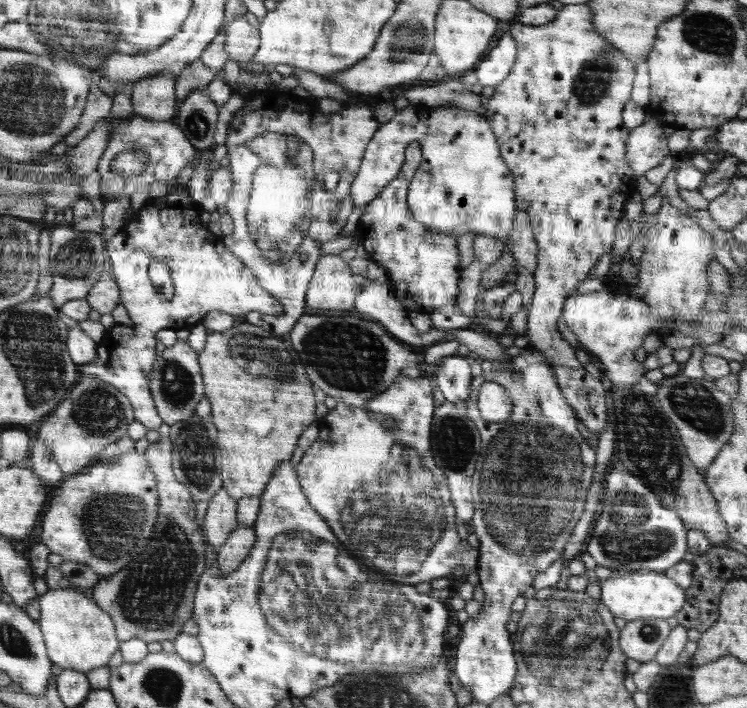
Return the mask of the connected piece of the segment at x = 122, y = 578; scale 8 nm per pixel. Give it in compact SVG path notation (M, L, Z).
M161 437L146 448L145 456L155 475L160 512L148 546L132 562L132 578L130 568L122 568L112 577L99 578L93 588L92 600L112 616L118 640L173 641L182 633L184 622L191 619L192 606L196 606L196 584L207 566L205 534L198 515L194 514L192 492L172 471L172 452L169 438Z

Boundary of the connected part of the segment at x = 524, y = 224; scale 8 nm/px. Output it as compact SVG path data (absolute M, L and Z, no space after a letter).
M517 209L513 233L506 242L508 250L518 259L519 266L524 266L528 272L534 272L538 258L538 243L531 230L530 218L526 212Z

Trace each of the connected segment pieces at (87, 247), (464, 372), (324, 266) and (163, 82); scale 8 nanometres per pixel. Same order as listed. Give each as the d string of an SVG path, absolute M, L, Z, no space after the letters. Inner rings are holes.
M72 225L60 226L51 230L51 261L54 275L53 297L58 308L68 301L86 298L93 286L101 280L101 275L109 271L108 242L101 233L77 232Z
M454 354L442 358L438 363L436 386L446 401L462 405L470 396L472 379L466 356Z
M325 254L317 262L306 302L311 313L322 310L348 312L348 308L357 304L352 272L339 255Z
M170 72L144 78L134 86L134 114L150 120L169 121L176 114L176 77Z

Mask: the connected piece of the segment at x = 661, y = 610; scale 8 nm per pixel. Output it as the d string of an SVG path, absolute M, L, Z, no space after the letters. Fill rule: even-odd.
M636 571L623 573L610 577L600 582L600 584L600 600L616 616L627 621L642 618L668 619L674 617L686 602L685 589L678 586L678 583L674 582L673 578L662 572Z

